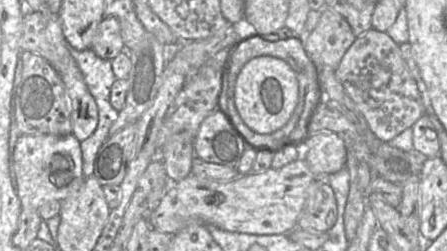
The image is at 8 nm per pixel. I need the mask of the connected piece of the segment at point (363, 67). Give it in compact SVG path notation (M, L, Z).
M374 28L357 36L334 71L371 131L383 142L388 142L401 132L412 128L426 109L417 81L402 57L400 44L386 31Z

